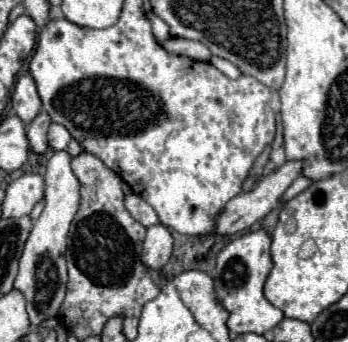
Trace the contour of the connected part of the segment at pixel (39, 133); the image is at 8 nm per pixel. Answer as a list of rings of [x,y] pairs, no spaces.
[[[42,110],[42,112],[30,122],[30,126],[28,126],[28,130],[26,130],[28,140],[30,140],[30,146],[32,146],[32,150],[34,150],[36,154],[46,152],[46,148],[48,148],[46,132],[48,132],[48,126],[50,126],[50,124],[52,124],[50,116]]]

